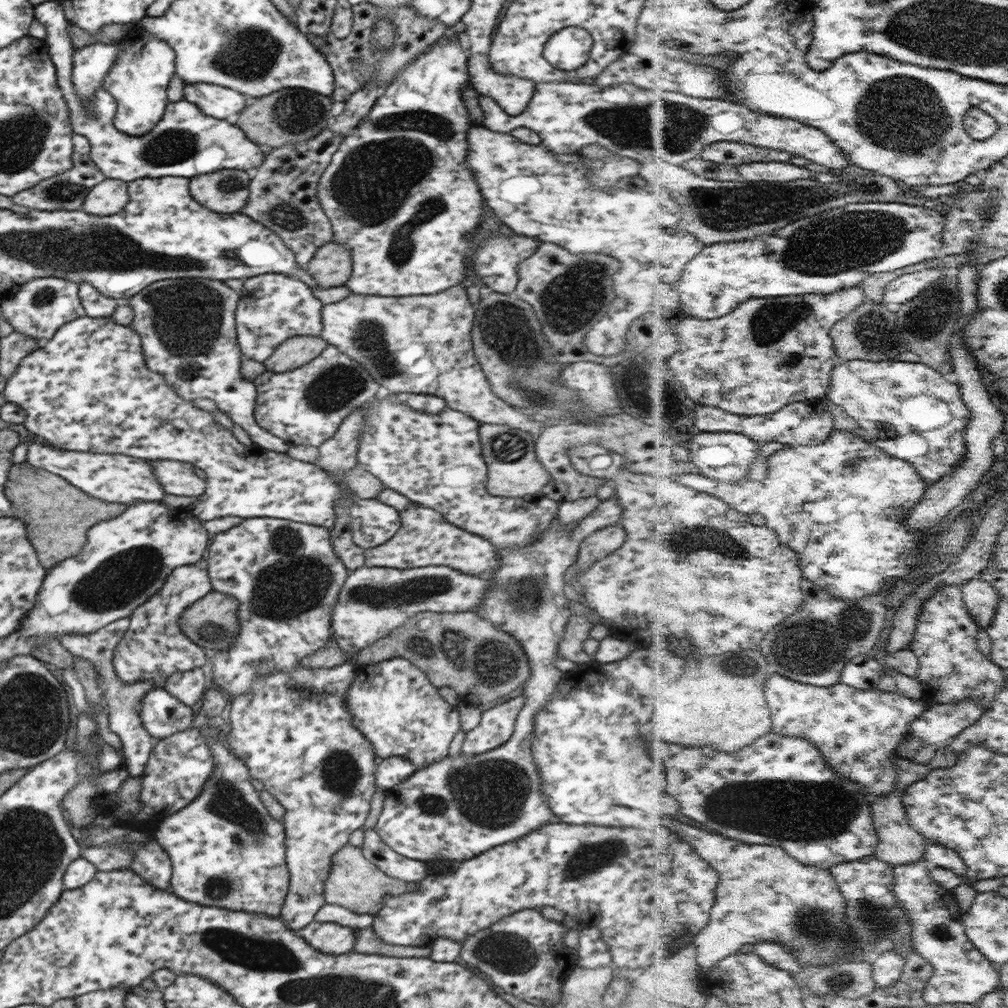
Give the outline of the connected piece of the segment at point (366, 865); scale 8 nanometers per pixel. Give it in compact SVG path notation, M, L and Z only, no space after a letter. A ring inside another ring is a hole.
M347 842L331 857L330 871L323 881L322 895L324 904L336 904L358 915L373 915L382 907L385 896L399 896L406 888L407 883L381 872L362 855L359 846L351 846Z

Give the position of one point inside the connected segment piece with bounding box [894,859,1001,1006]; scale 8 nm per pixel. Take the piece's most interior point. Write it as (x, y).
(962, 973)

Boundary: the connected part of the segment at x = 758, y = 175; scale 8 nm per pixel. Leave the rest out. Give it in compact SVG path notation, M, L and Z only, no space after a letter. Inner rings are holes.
M767 162L745 163L739 167L743 180L791 182L802 178L815 178L815 172L792 163Z

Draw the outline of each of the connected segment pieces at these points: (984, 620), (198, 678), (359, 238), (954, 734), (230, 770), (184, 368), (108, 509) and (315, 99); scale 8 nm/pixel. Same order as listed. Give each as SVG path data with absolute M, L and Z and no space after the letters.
M981 577L974 578L961 587L969 613L979 627L986 629L993 623L999 608L1000 596L997 589Z
M193 668L186 672L175 672L167 677L162 689L181 704L195 707L208 687L208 676L201 668Z
M457 24L451 26L444 36L434 42L425 52L414 56L414 59L394 76L380 98L375 100L374 106L369 109L368 114L343 137L343 142L339 144L338 150L331 156L330 164L318 178L317 201L330 222L332 242L346 248L351 255L351 272L343 284L351 293L392 297L430 295L457 283L467 284L466 281L469 282L466 277L470 277L467 260L471 258L471 246L469 246L471 240L467 234L481 221L479 216L483 214L483 202L481 202L483 199L479 195L475 179L472 178L472 172L467 167L467 129L473 128L474 122L460 99L459 92L465 83L469 83L469 75L466 67L467 58L459 46L457 39L459 32L454 30L455 27Z
M974 698L955 704L931 705L911 723L905 737L917 737L925 745L947 748L966 728L978 722L984 712L985 708Z
M216 730L207 736L207 747L214 762L213 770L199 794L174 813L164 816L154 828L153 840L168 854L171 865L170 892L190 903L243 911L270 917L280 916L280 906L289 886L284 861L284 828L269 817L257 791L251 785L248 768L215 738Z
M171 278L148 284L145 288L142 288L139 292L137 292L137 294L130 296L124 301L132 308L132 311L134 312L132 321L128 324L128 326L139 335L141 352L143 355L145 368L147 370L163 373L163 380L177 393L177 396L180 396L183 400L192 401L195 400L195 398L209 398L209 400L213 400L215 406L217 407L216 410L226 414L231 424L237 424L239 428L242 428L248 434L254 446L262 447L271 452L286 453L287 449L290 447L289 443L283 442L283 440L269 434L269 432L259 428L259 426L255 424L252 415L253 410L255 410L255 385L252 381L245 380L239 374L240 362L243 358L240 348L236 343L236 330L234 325L234 312L239 297L239 292L231 290L231 288L229 288L223 281L199 278Z
M25 462L8 468L5 496L11 502L13 518L19 518L25 524L27 540L35 548L43 568L51 568L59 560L75 556L75 552L79 552L85 542L85 532L89 526L101 522L103 518L109 520L111 516L117 516L126 507L124 504L95 500L67 484L63 478L43 472L41 468L31 468Z
M282 88L271 94L255 98L251 105L245 105L235 126L255 145L279 148L287 144L303 143L325 129L327 120L331 118L329 109L331 97L317 94L303 88Z

